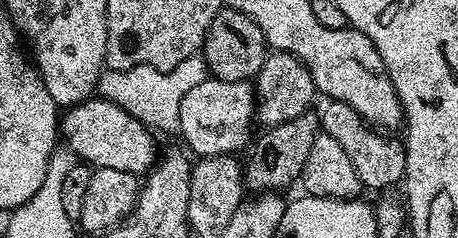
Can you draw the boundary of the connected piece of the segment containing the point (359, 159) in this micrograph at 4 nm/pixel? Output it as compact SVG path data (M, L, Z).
M330 100L322 104L323 110L318 111L322 133L333 136L333 140L345 148L349 160L353 160L353 168L357 168L360 183L366 189L368 186L374 192L387 192L395 188L398 182L400 185L404 181L407 147L400 139L398 142L390 133L380 132L376 127L370 126L361 115L353 112L353 108L349 108L349 104Z

